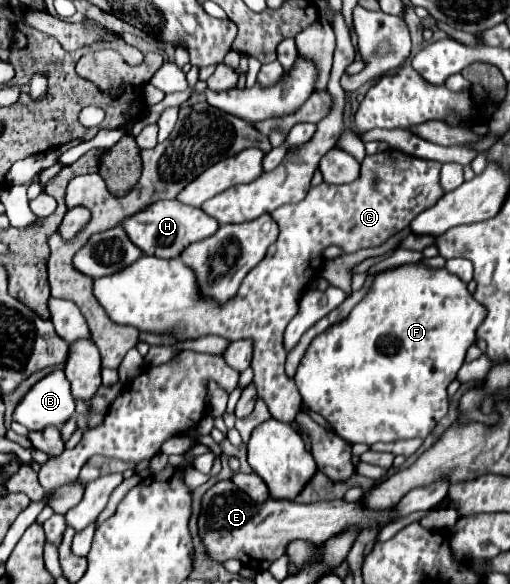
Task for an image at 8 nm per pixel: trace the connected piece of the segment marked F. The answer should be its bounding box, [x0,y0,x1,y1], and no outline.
[295,265,485,445]

